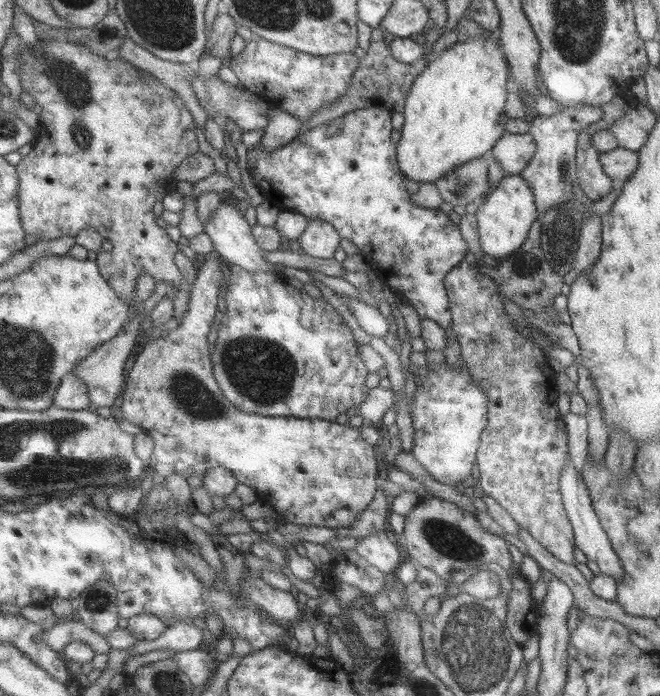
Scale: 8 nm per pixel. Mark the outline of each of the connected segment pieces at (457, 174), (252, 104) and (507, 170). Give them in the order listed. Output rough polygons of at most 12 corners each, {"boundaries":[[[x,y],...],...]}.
{"boundaries":[[[477,158],[435,184],[461,211],[491,192],[489,164]],[[195,76],[193,87],[211,118],[244,131],[265,130],[272,105],[223,82]],[[507,131],[491,155],[504,176],[523,174],[536,152],[533,134]]]}

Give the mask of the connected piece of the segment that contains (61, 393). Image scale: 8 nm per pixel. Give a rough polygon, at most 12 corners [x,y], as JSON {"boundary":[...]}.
{"boundary":[[69,373],[55,394],[55,405],[85,410],[89,385]]}

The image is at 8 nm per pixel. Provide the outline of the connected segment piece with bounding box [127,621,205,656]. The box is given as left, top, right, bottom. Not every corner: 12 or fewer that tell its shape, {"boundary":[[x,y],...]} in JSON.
{"boundary":[[180,621],[160,638],[138,640],[127,652],[140,656],[161,649],[204,648],[204,630]]}

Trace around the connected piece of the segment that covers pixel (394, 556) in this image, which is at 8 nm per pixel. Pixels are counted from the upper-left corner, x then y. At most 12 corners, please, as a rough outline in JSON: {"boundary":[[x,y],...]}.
{"boundary":[[384,531],[360,539],[355,549],[384,573],[401,564],[397,542]]}

